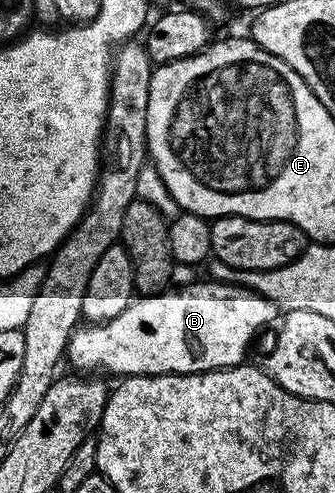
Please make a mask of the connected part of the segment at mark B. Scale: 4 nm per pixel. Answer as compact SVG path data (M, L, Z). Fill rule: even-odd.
M209 281L190 283L179 291L167 289L158 295L135 298L116 317L106 323L90 323L79 326L66 347L65 358L78 373L105 373L107 376L129 377L131 375L198 375L201 371L220 371L224 367L236 367L243 362L250 342L261 327L277 320L278 304L232 283Z

